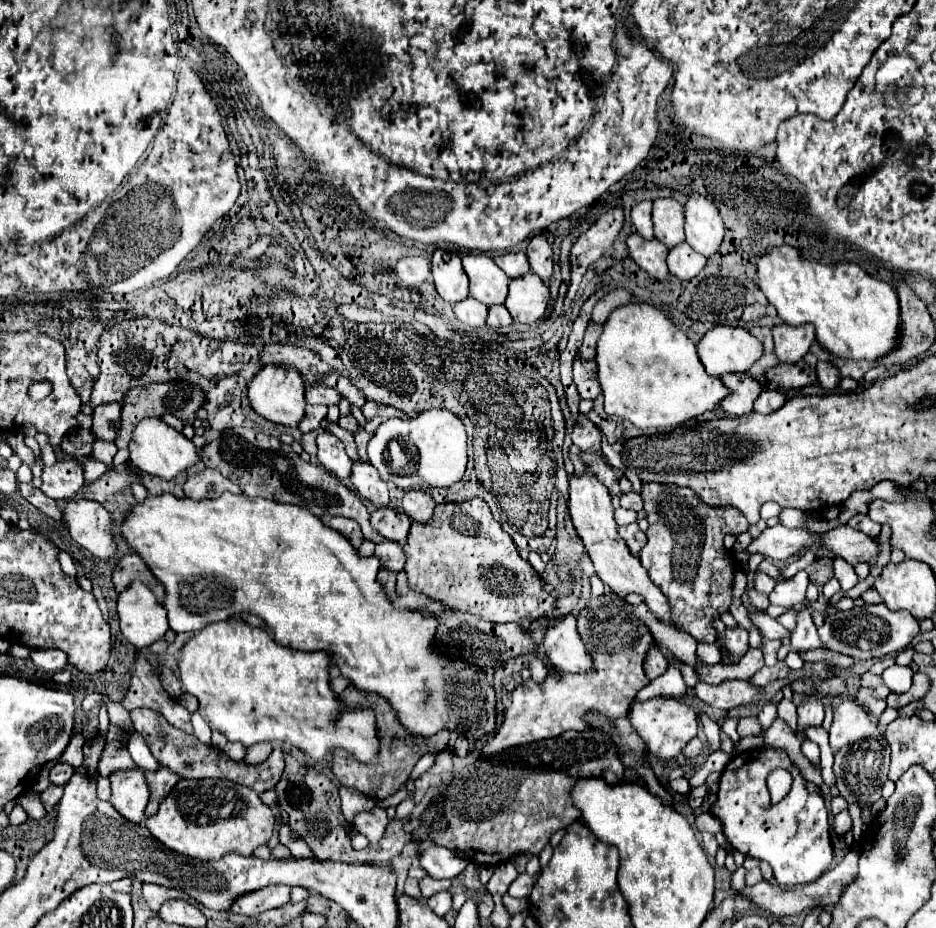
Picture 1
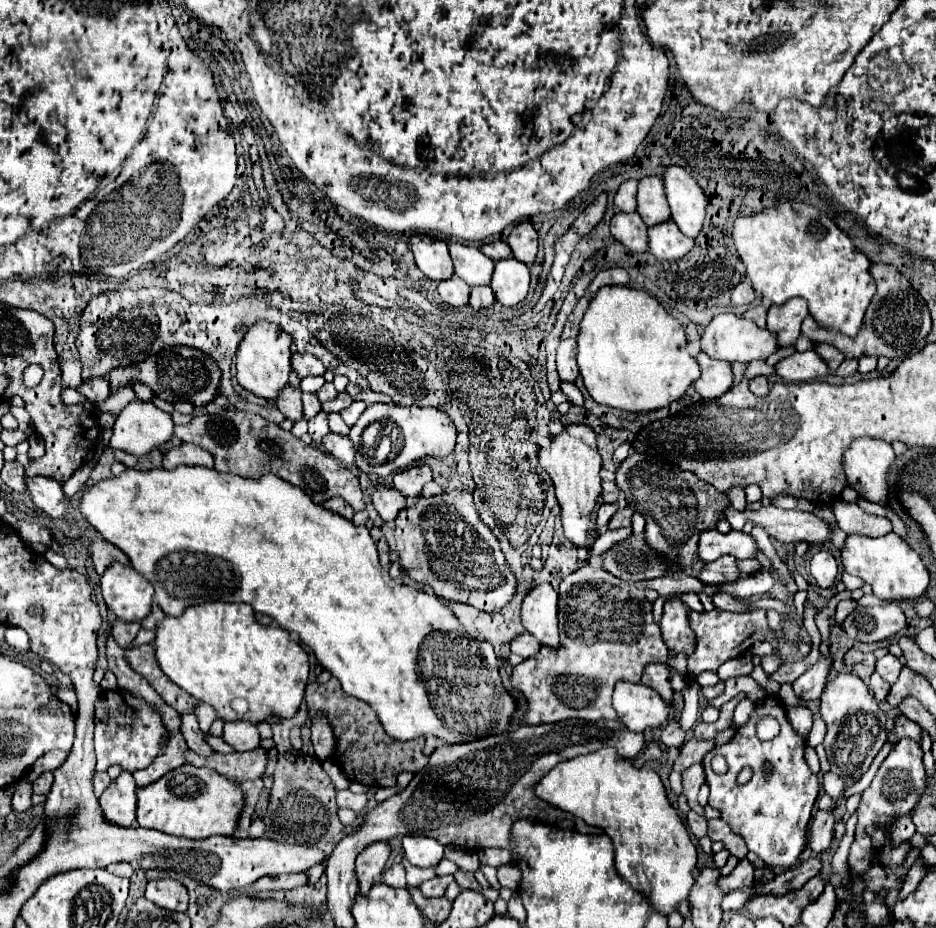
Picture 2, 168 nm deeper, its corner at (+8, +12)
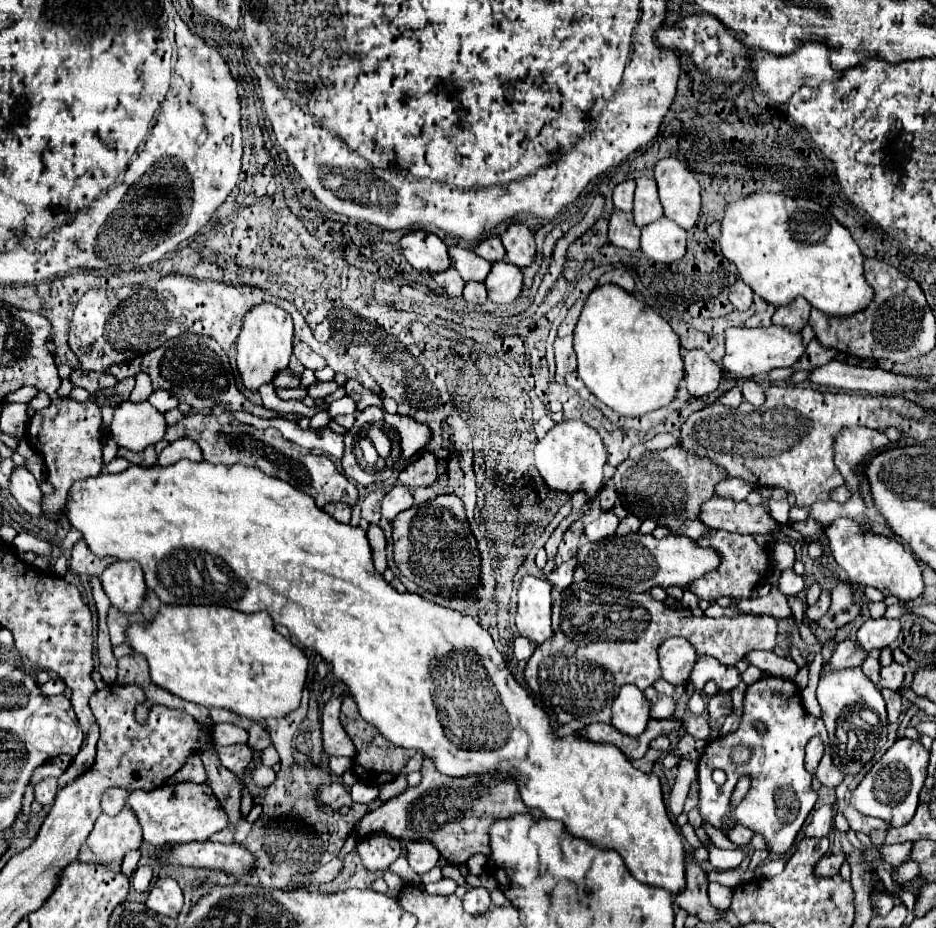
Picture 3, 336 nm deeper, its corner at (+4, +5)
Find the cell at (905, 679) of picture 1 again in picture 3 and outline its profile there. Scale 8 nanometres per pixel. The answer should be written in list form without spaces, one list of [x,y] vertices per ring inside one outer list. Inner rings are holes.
[[[892,661],[888,667],[882,667],[882,677],[880,677],[878,687],[898,691],[902,687],[902,681],[904,681],[904,667],[900,663]]]

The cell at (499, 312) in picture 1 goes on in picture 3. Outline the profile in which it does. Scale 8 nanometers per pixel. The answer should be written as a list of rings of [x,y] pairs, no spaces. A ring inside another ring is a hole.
[[[468,281],[464,285],[464,299],[470,301],[470,303],[486,303],[486,287],[484,283],[478,283],[478,281]]]

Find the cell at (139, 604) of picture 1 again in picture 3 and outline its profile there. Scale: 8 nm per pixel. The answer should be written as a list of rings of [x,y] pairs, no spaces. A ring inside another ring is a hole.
[[[114,561],[100,575],[100,581],[114,607],[124,613],[140,609],[146,595],[146,583],[136,561]]]

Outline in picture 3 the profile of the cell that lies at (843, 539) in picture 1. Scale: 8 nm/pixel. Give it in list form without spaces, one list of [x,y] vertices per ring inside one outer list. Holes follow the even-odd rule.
[[[716,493],[700,505],[698,519],[712,529],[724,529],[740,535],[768,535],[780,531],[780,525],[762,505],[752,507],[746,501],[734,501]]]

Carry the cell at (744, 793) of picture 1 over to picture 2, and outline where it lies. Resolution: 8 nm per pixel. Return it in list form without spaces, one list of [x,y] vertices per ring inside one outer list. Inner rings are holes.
[[[774,698],[762,700],[756,704],[756,710],[750,716],[750,722],[736,730],[736,736],[714,750],[710,750],[704,760],[706,770],[706,784],[710,786],[710,798],[708,804],[716,810],[720,810],[722,820],[732,828],[732,832],[740,834],[746,840],[748,850],[756,852],[768,866],[780,866],[780,868],[792,868],[798,864],[800,854],[806,848],[806,834],[808,824],[812,818],[812,808],[818,798],[820,782],[816,774],[810,772],[806,760],[804,760],[804,740],[792,730],[784,706],[778,706]],[[772,716],[780,722],[782,730],[780,734],[770,740],[762,742],[756,736],[756,724],[764,718]],[[720,754],[728,762],[726,774],[716,774],[712,770],[712,758]],[[764,762],[772,762],[774,774],[770,780],[764,778]],[[744,766],[750,766],[754,770],[754,776],[746,784],[738,784],[736,778]]]

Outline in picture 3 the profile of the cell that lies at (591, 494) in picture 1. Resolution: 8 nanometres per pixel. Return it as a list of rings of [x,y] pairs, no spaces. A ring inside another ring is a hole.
[[[566,419],[556,423],[534,447],[536,469],[544,477],[546,485],[556,491],[584,491],[592,499],[602,485],[602,467],[606,463],[606,447],[596,429],[580,419]]]

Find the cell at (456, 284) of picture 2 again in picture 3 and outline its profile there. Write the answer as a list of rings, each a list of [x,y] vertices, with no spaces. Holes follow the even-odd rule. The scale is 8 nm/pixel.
[[[448,267],[446,271],[438,271],[432,277],[438,283],[438,287],[442,287],[448,295],[452,295],[452,297],[460,297],[462,295],[464,279],[460,279],[460,273],[454,267]]]

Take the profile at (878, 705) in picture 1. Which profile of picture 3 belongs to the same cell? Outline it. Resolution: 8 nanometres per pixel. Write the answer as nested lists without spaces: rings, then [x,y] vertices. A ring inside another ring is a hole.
[[[880,691],[884,695],[884,701],[886,701],[886,707],[888,707],[888,721],[890,723],[896,723],[900,713],[902,713],[902,697],[898,691]]]

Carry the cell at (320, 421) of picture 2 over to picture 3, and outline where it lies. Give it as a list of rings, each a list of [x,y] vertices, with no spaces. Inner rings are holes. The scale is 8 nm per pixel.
[[[344,395],[342,399],[336,399],[336,401],[332,401],[332,403],[328,405],[328,413],[330,413],[330,417],[332,417],[332,419],[334,419],[336,415],[356,413],[356,403],[354,403],[354,399],[352,399],[352,397]]]

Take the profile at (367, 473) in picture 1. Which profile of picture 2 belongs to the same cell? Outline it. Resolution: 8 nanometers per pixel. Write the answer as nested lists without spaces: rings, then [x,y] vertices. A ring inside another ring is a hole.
[[[330,432],[324,438],[322,446],[332,458],[336,458],[346,468],[356,468],[356,448],[348,436],[338,436],[338,434]]]

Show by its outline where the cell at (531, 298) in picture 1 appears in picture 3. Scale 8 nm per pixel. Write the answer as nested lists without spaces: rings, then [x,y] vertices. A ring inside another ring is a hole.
[[[498,261],[492,263],[484,285],[488,291],[488,299],[492,299],[494,303],[512,303],[522,291],[522,273],[516,265]]]

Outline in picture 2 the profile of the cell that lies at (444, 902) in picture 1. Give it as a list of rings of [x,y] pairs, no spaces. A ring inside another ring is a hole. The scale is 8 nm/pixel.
[[[436,876],[436,878],[428,880],[428,882],[424,882],[424,884],[420,886],[420,892],[422,892],[426,898],[438,898],[438,896],[444,896],[444,890],[446,890],[446,886],[448,886],[450,882],[454,882],[452,876]]]

